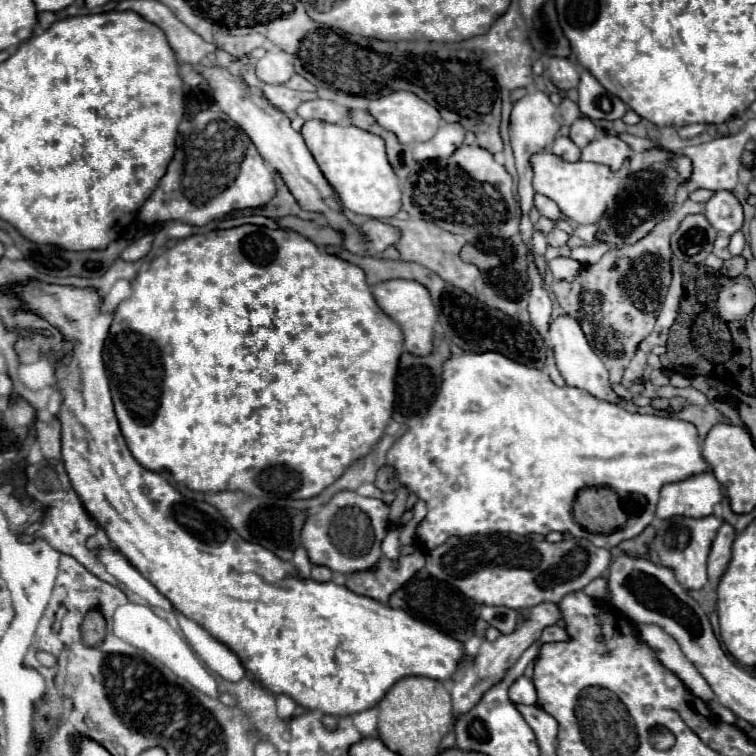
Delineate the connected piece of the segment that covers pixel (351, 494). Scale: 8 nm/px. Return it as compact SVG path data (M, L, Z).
M341 491L321 511L309 515L301 529L301 543L313 565L325 565L337 573L371 569L381 557L381 541L389 525L389 505L379 499L361 497L355 491Z

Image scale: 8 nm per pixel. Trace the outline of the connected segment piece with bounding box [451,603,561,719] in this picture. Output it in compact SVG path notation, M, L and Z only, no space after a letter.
M541 603L537 607L531 609L531 615L519 625L519 629L511 635L499 635L495 641L483 641L481 649L477 651L473 665L467 665L465 669L459 671L459 679L455 679L453 689L451 689L451 703L453 703L453 717L461 717L465 715L469 709L473 709L473 705L477 705L483 697L485 691L489 691L491 687L495 687L497 683L503 681L505 673L515 665L515 661L521 657L521 653L535 641L541 639L541 633L545 627L555 625L557 621L561 621L561 611L559 605L553 603Z

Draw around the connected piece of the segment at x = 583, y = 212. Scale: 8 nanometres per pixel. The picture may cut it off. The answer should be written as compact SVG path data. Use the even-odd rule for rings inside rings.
M549 151L533 155L531 163L533 163L533 173L535 173L533 189L537 193L553 199L565 217L569 217L581 225L597 223L601 219L601 213L605 213L605 209L609 209L609 205L617 203L617 197L621 195L621 191L625 191L627 177L629 177L629 165L631 165L627 159L625 165L619 169L619 173L613 173L607 165L585 163L585 161L567 163Z

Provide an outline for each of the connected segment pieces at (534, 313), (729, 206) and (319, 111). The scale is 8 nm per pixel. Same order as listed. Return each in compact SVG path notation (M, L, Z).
M529 259L529 279L533 283L531 287L531 299L529 299L529 313L531 313L531 325L545 335L549 331L551 321L551 299L547 295L547 289L543 289L543 281L533 265L533 259Z
M717 191L705 203L707 221L721 233L733 235L743 227L743 207L731 191Z
M315 99L315 101L305 101L297 107L297 115L303 117L305 121L309 119L319 119L327 123L345 123L349 119L349 111L333 101L325 99Z

